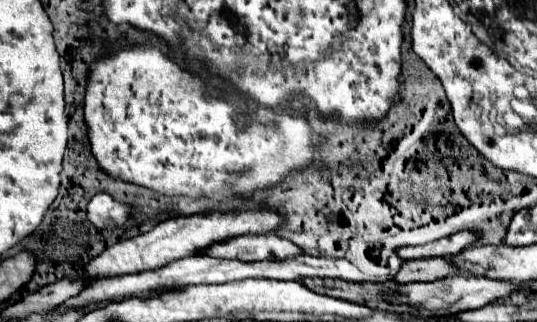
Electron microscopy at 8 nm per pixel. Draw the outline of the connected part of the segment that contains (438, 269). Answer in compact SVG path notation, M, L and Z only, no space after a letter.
M425 258L425 260L403 262L399 274L393 280L399 282L399 278L423 278L423 280L401 280L401 282L431 282L451 274L457 274L457 270L449 264L447 258Z

